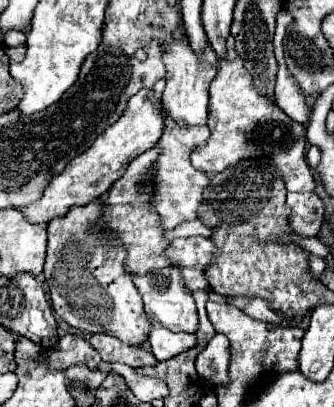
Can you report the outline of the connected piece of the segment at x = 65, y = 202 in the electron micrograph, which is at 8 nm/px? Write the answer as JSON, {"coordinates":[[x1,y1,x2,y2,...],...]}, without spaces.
{"coordinates":[[141,88,135,96,131,96,119,120,111,124,103,134,99,134,99,138,91,144,89,150,79,154,79,158,71,160,67,164,67,170,63,170,63,174,51,180,51,186,47,186,43,198,39,202,33,202,31,206,21,208,23,214,27,214,27,220,47,224,51,218,67,214,67,210,75,204,81,206,97,196,107,194,113,182,125,174,129,162,159,142,165,118,157,106,159,98,153,88]]}

